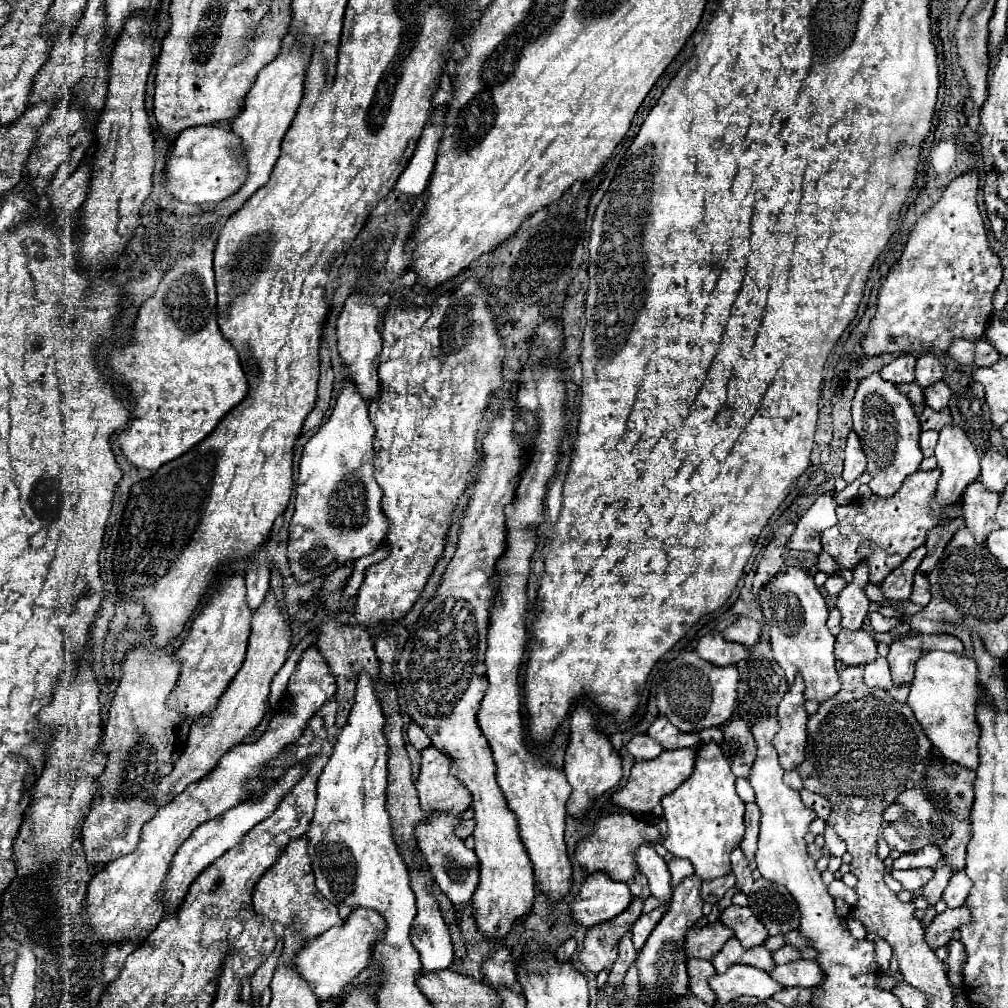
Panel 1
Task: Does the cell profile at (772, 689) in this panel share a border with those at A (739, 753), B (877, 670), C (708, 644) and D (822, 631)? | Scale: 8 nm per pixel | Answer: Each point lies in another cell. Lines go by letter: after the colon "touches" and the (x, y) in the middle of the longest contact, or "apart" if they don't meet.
A: touches (742, 720)
B: apart
C: touches (744, 658)
D: touches (775, 659)

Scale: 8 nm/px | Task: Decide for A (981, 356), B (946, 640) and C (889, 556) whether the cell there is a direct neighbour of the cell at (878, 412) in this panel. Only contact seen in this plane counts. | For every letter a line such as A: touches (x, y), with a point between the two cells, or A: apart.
A: apart
B: apart
C: touches (898, 488)

